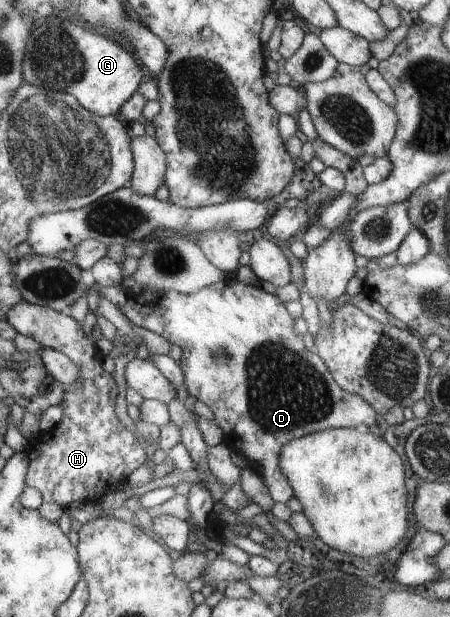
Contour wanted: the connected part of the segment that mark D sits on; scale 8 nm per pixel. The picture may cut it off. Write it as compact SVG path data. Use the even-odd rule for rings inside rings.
M227 278L218 283L203 287L197 292L191 294L178 293L174 290L163 290L163 289L147 289L142 290L140 293L127 293L127 301L122 305L120 311L122 315L134 325L149 329L158 335L162 335L164 339L167 339L171 344L179 345L182 349L183 354L179 359L180 367L182 368L185 384L189 393L194 394L198 400L202 403L206 403L212 413L214 413L215 423L220 426L223 431L224 442L228 443L230 447L235 451L243 451L246 453L247 458L251 462L251 465L256 467L264 480L268 491L275 502L285 503L288 499L294 497L292 486L288 483L286 476L281 472L279 466L280 450L284 444L287 444L291 439L306 435L307 433L317 432L328 428L355 428L358 425L367 425L371 427L375 423L378 417L376 416L376 410L359 395L350 393L349 391L343 390L332 377L332 374L326 369L326 364L322 361L319 355L316 355L314 350L310 351L304 346L302 337L296 336L292 332L292 317L284 303L278 299L274 294L270 294L264 291L258 283L245 284L239 282L237 279ZM220 350L226 350L231 353L231 360L228 365L217 366L213 362L213 355Z

